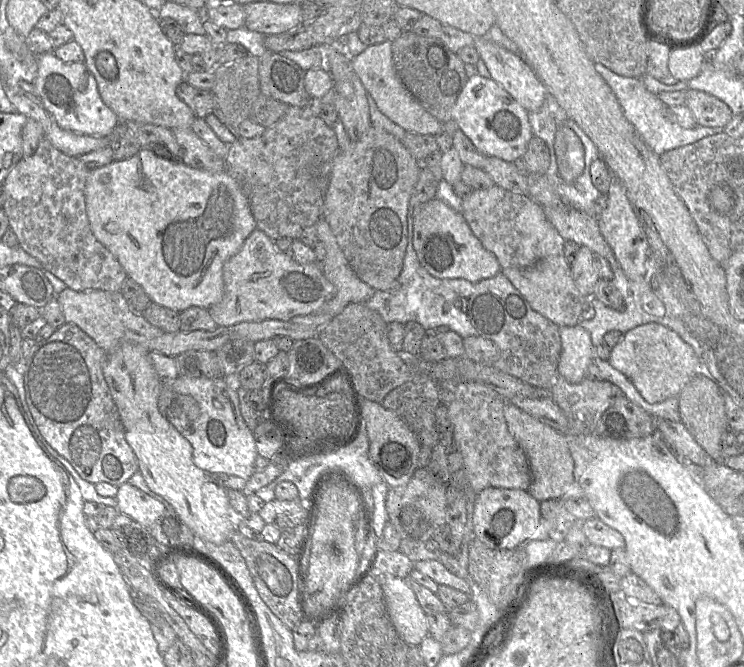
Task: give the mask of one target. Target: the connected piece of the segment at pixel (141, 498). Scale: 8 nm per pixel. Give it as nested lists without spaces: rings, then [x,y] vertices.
[[[129,483],[118,487],[116,499],[119,513],[129,516],[146,528],[150,528],[166,510],[157,499]]]

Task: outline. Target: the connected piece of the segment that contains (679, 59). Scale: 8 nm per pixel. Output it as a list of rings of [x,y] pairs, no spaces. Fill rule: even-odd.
[[[692,46],[670,51],[668,68],[678,81],[689,81],[696,77],[706,65],[705,49]]]

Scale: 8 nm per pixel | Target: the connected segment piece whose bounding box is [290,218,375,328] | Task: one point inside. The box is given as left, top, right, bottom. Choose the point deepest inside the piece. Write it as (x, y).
(348, 288)

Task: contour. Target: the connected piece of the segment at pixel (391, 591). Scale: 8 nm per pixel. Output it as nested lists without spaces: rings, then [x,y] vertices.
[[[382,575],[381,587],[389,618],[401,639],[420,646],[429,635],[427,615],[404,579]]]

